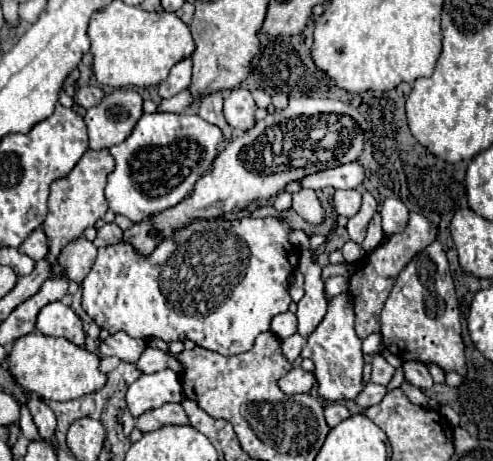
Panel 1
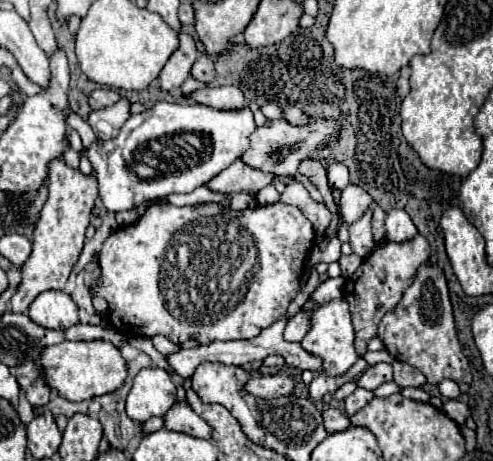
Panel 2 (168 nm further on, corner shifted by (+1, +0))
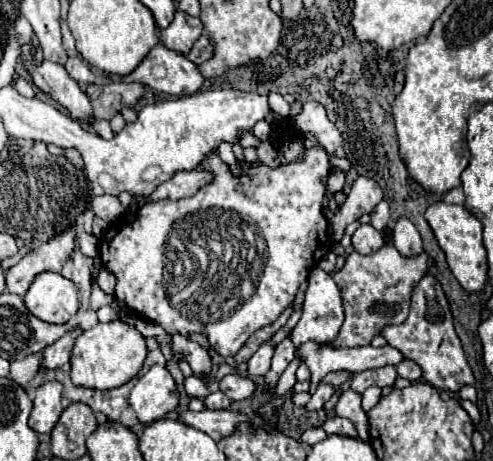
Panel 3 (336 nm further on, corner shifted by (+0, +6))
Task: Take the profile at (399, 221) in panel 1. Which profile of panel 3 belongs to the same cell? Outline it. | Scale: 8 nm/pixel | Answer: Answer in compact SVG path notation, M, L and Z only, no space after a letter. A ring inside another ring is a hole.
M401 216L397 218L395 222L395 228L393 228L393 246L403 254L403 256L415 256L423 250L421 246L421 236L419 236L419 230L415 228L415 224Z

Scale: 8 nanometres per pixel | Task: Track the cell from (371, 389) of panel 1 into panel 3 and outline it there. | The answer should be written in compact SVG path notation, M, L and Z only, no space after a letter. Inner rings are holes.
M345 390L335 406L335 412L337 412L337 416L347 418L355 424L359 438L363 438L363 440L369 438L369 424L367 424L365 410L361 408L361 394L359 392Z

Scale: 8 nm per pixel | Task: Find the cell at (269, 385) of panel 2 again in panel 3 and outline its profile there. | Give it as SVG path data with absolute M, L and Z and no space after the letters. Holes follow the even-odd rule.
M229 374L221 380L219 388L231 398L231 400L245 400L251 398L257 390L257 384L249 378L249 376L241 376L241 374Z

